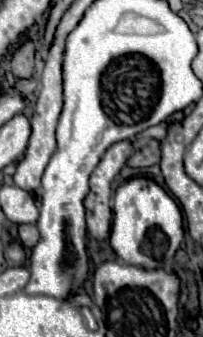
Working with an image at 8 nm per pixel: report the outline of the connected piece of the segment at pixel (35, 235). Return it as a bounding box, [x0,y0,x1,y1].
[18,224,40,248]

